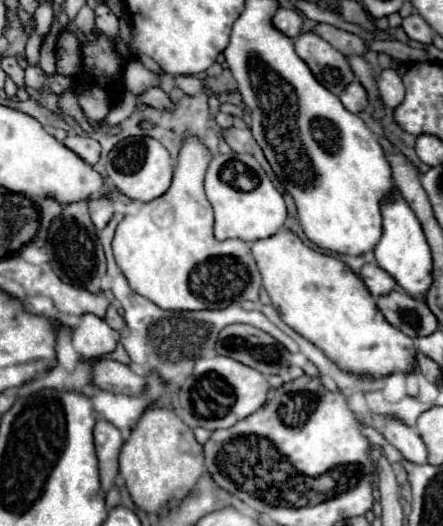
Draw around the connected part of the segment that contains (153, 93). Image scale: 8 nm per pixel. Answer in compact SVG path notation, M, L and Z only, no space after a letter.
M151 87L151 89L143 91L143 93L139 93L139 95L137 95L137 101L147 103L147 105L157 107L157 109L169 109L169 107L173 105L171 99L167 97L167 93L165 93L161 87Z

